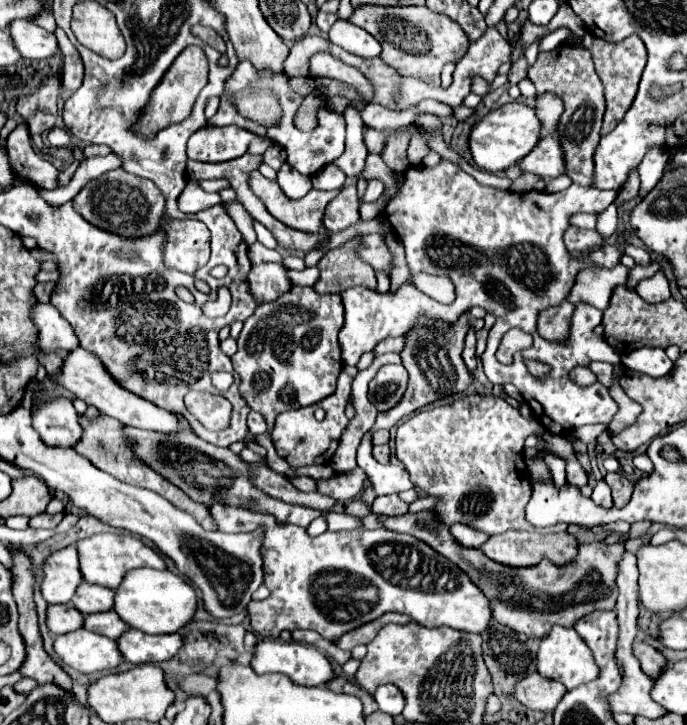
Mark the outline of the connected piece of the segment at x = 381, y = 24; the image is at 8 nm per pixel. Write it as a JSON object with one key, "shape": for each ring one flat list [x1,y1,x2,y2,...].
{"shape":[[356,6,348,18,352,24,370,32,382,46,380,58,400,74,420,78,432,86,440,86,440,72,446,62,458,62,468,50,468,36,452,18,432,12,426,6]]}

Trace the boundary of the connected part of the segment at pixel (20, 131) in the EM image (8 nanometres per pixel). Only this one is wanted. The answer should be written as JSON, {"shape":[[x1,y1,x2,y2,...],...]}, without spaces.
{"shape":[[18,124,10,132,6,150,8,150,14,174,18,174,22,178,30,178,40,188,46,188,46,190,56,188,58,172,50,162,36,156,34,144,30,138,30,130,26,124]]}

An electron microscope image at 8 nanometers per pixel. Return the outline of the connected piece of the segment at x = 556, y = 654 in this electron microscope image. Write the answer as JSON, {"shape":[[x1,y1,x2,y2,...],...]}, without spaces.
{"shape":[[564,626,552,628,552,632,540,640,536,668,538,668,538,674,564,684,568,690,580,686,580,684,586,684,598,676,598,668,592,660,590,648,584,644,584,640,580,640,580,636,576,634,574,628,564,628]]}

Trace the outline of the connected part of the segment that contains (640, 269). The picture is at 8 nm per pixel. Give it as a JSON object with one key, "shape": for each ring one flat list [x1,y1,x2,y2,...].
{"shape":[[650,262,648,266,634,266,632,270,630,270,630,280,628,280,628,288,634,288,642,278,648,278,648,276,652,276,656,270,660,270,660,264,658,262]]}

